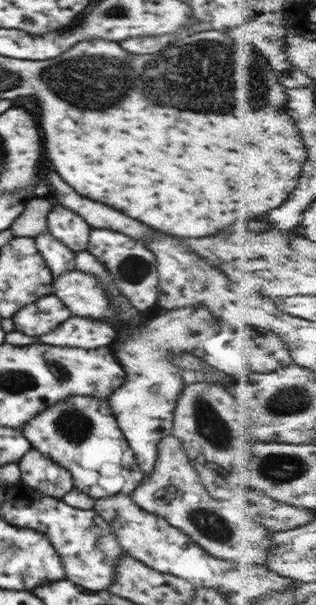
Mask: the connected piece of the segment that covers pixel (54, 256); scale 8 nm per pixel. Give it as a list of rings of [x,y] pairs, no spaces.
[[[48,230],[44,234],[39,234],[34,240],[38,252],[51,270],[53,280],[75,269],[75,251],[56,240]]]

